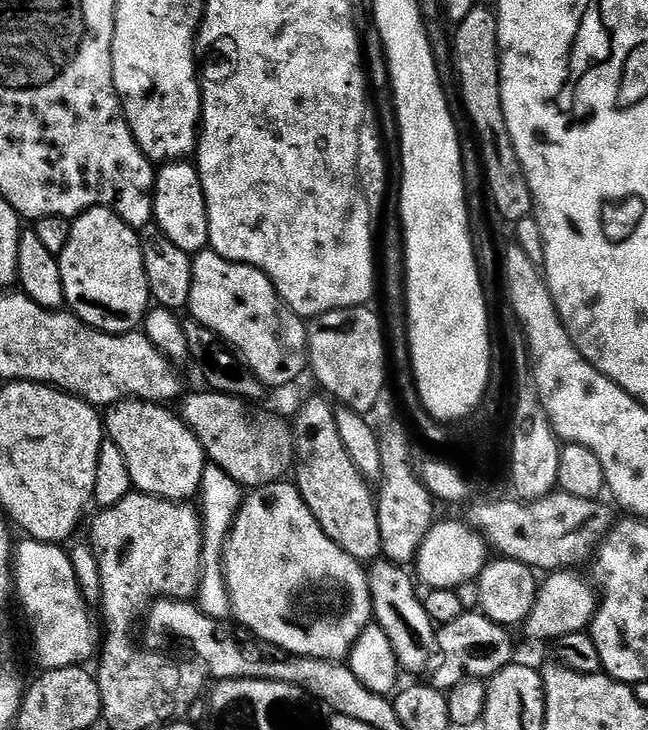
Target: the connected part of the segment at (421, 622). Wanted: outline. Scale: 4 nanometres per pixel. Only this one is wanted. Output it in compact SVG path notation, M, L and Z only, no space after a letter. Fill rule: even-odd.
M383 558L371 561L367 573L372 615L375 623L386 634L386 638L390 638L390 646L394 646L396 661L400 663L405 673L424 671L427 673L438 648L438 635L436 636L438 628L432 623L430 614L426 614L424 601L418 592L416 596L418 584L413 573L407 567ZM428 663L430 663L429 668Z

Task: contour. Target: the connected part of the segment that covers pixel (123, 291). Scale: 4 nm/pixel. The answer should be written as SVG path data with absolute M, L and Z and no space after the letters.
M92 208L72 220L70 242L58 257L65 305L100 332L134 332L150 311L140 234L110 208Z

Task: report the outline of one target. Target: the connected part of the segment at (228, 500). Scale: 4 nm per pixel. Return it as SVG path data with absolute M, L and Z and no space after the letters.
M211 462L204 465L204 478L200 483L200 492L204 496L202 507L202 527L204 529L204 558L200 573L200 590L198 605L210 619L227 621L232 611L232 599L228 593L228 583L224 577L224 549L228 546L228 535L232 533L232 525L236 515L240 513L242 489L226 470Z

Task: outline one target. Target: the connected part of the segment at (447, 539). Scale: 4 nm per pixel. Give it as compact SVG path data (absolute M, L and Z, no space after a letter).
M444 520L441 524L440 521L433 523L431 530L426 534L420 553L414 561L414 572L425 589L460 590L463 589L463 584L471 585L479 577L480 571L489 559L490 545L476 529L467 522L459 524L456 520Z

